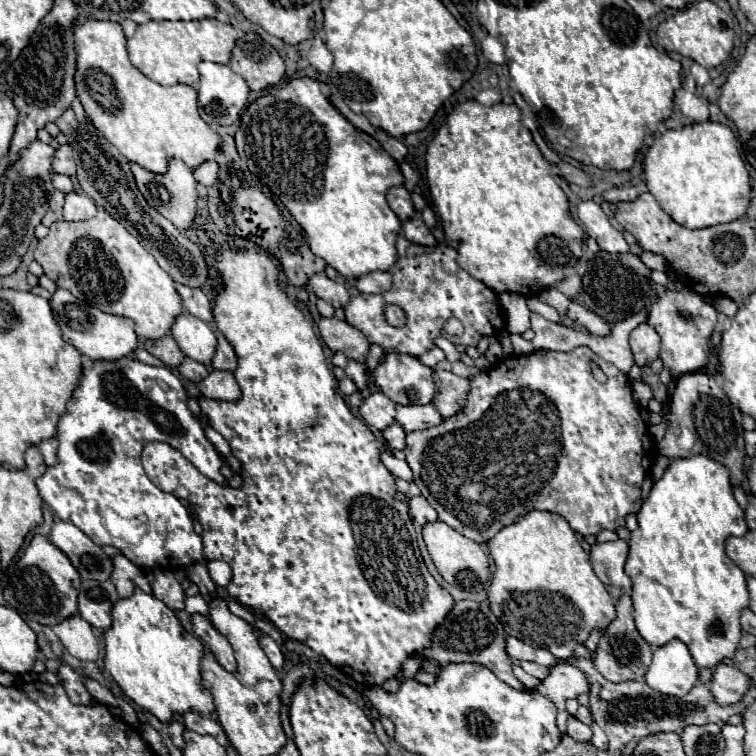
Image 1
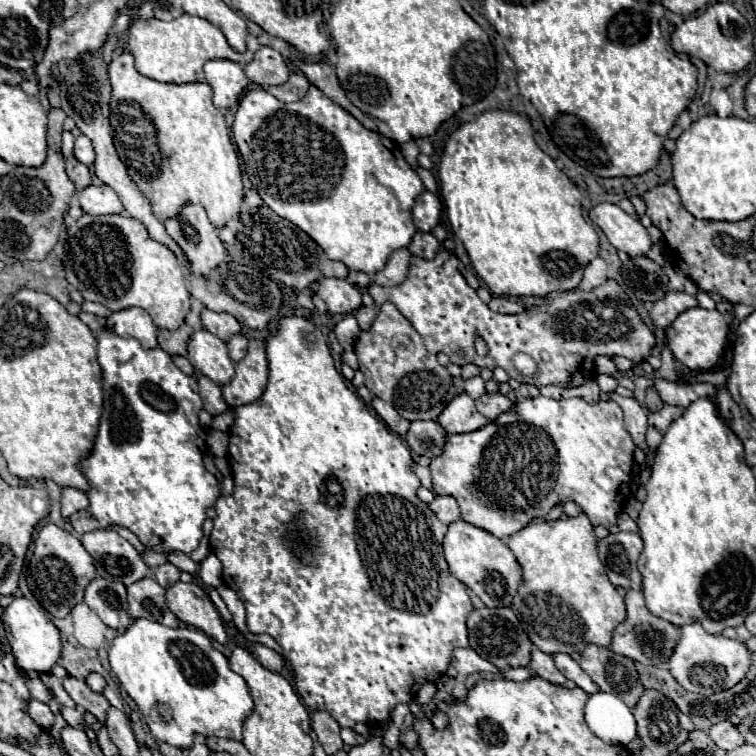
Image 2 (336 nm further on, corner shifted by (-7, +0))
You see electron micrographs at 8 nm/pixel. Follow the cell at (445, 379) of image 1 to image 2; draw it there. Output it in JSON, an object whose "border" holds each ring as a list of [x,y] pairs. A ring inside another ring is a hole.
{"border":[[[495,392],[495,394],[491,394],[491,396],[483,394],[479,400],[475,400],[475,406],[477,406],[477,410],[479,410],[485,418],[497,420],[503,412],[509,412],[509,410],[515,406],[515,402],[511,402],[507,396],[501,396],[499,392]]]}

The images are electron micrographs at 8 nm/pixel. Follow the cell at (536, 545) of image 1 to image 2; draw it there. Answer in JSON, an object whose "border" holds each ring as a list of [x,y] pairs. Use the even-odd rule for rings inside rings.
{"border":[[[585,514],[559,518],[551,524],[531,522],[509,536],[507,546],[523,568],[523,580],[516,597],[521,596],[529,606],[529,612],[521,612],[523,628],[539,650],[545,654],[581,654],[587,644],[611,644],[615,626],[625,620],[625,602],[609,582],[597,556],[597,538]]]}

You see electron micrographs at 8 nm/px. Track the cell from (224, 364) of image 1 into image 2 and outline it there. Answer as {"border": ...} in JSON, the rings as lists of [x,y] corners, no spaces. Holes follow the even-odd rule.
{"border":[[[241,334],[233,336],[233,338],[227,342],[227,350],[229,350],[231,360],[233,360],[233,362],[239,362],[239,360],[245,356],[245,352],[247,352],[247,338],[241,336]]]}

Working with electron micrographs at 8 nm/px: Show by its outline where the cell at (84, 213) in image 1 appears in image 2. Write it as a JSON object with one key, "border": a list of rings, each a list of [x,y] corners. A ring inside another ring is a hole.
{"border":[[[107,184],[87,186],[83,192],[77,194],[77,200],[79,200],[81,208],[93,216],[123,212],[123,204],[121,204],[117,192],[113,188],[109,188]]]}

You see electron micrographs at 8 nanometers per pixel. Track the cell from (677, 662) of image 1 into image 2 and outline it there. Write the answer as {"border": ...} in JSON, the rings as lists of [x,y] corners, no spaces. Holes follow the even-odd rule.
{"border":[[[685,624],[679,628],[681,638],[679,644],[669,658],[669,670],[673,678],[689,692],[709,692],[703,696],[711,696],[715,692],[733,688],[737,682],[741,682],[751,668],[751,652],[741,640],[725,638],[723,634],[709,634],[703,630],[701,624]]]}

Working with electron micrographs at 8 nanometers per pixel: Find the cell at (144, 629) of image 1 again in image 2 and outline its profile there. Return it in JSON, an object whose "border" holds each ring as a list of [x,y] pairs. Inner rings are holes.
{"border":[[[139,618],[133,622],[133,626],[129,626],[123,634],[119,634],[113,640],[109,648],[109,662],[113,674],[119,678],[125,692],[133,698],[133,702],[141,710],[145,724],[149,726],[155,740],[177,748],[191,748],[195,734],[201,734],[205,738],[215,736],[237,742],[243,740],[241,736],[243,722],[253,712],[255,704],[251,700],[245,680],[229,668],[227,656],[221,654],[211,644],[205,632],[191,626],[167,628],[163,624]]]}

